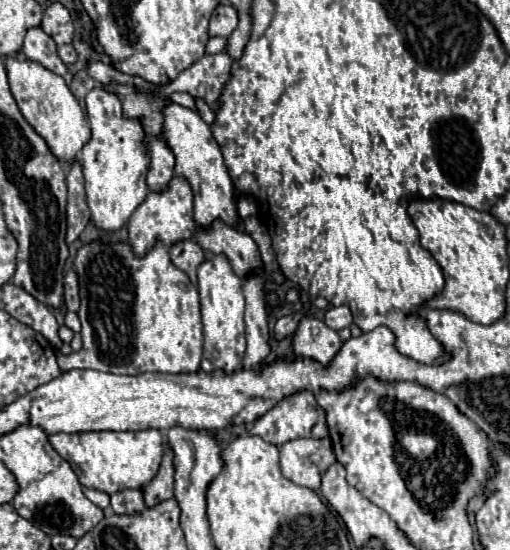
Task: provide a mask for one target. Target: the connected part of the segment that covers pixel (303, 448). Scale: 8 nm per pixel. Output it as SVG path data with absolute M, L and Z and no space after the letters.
M294 439L280 447L282 475L312 491L320 489L320 477L334 459L330 439Z

